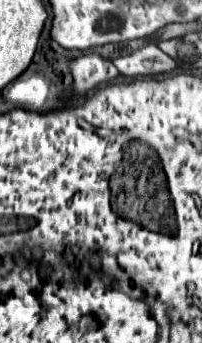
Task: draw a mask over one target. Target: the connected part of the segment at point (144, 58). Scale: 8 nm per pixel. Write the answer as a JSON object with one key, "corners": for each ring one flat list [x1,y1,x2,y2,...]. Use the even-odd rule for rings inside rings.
{"corners":[[146,44,146,46,138,48,136,52,132,52,130,56,118,56,112,62,120,70,120,74,128,76,128,78,164,74,164,72,172,72,178,66,156,44]]}

